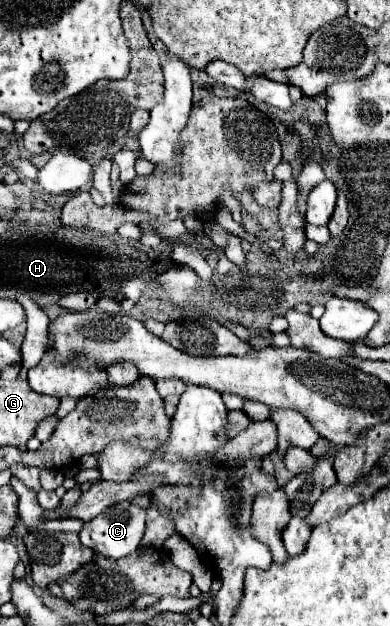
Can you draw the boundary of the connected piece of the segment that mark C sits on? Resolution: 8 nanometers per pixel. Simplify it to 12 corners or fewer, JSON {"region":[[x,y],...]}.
{"region":[[105,508],[79,532],[83,546],[119,560],[137,550],[145,510]]}

